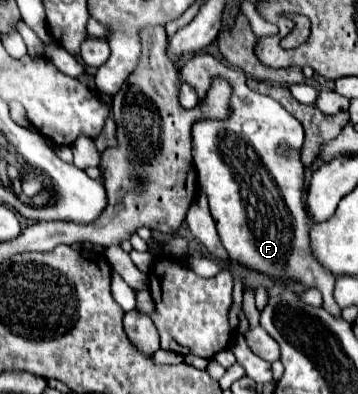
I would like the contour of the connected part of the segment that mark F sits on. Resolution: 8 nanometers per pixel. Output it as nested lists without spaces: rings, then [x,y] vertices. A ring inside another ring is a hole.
[[[199,53],[197,57],[191,57],[185,67],[179,71],[181,81],[193,85],[199,93],[199,99],[205,97],[209,89],[209,81],[213,77],[225,77],[233,85],[233,95],[231,95],[231,115],[225,121],[215,121],[215,119],[205,119],[193,125],[193,161],[199,173],[199,183],[203,193],[207,195],[209,207],[213,221],[217,225],[219,237],[223,247],[227,249],[229,257],[237,261],[239,265],[265,273],[271,279],[281,279],[281,281],[293,281],[301,283],[305,287],[315,287],[323,295],[323,307],[325,311],[333,313],[335,317],[341,317],[341,307],[333,299],[333,285],[335,277],[331,277],[311,255],[309,249],[309,217],[305,211],[305,201],[303,201],[303,165],[297,159],[299,157],[299,145],[303,145],[303,125],[287,113],[281,103],[275,99],[261,95],[257,91],[251,91],[245,85],[245,73],[239,69],[225,67],[219,63],[213,55]],[[279,141],[285,141],[291,145],[291,153],[287,157],[281,157],[275,153],[275,147]]]

